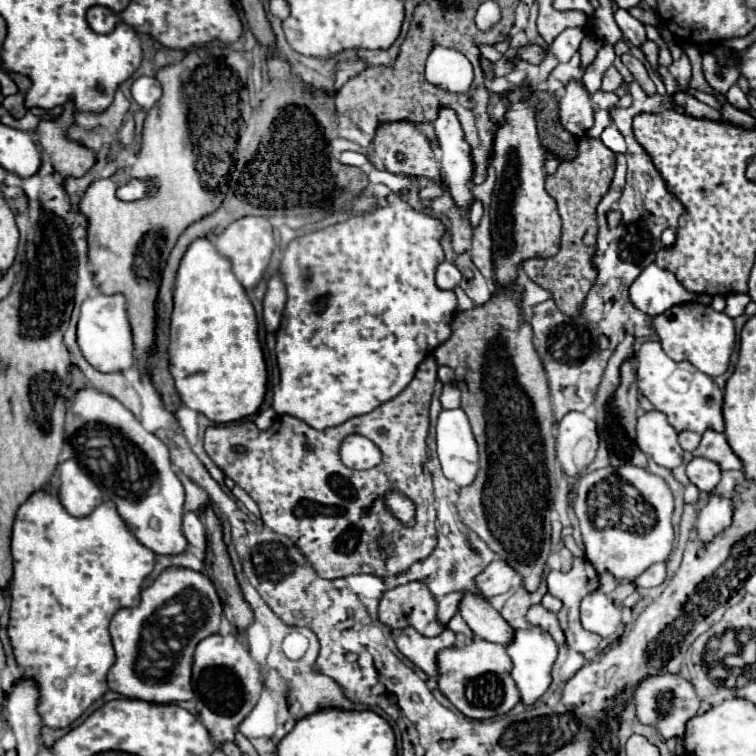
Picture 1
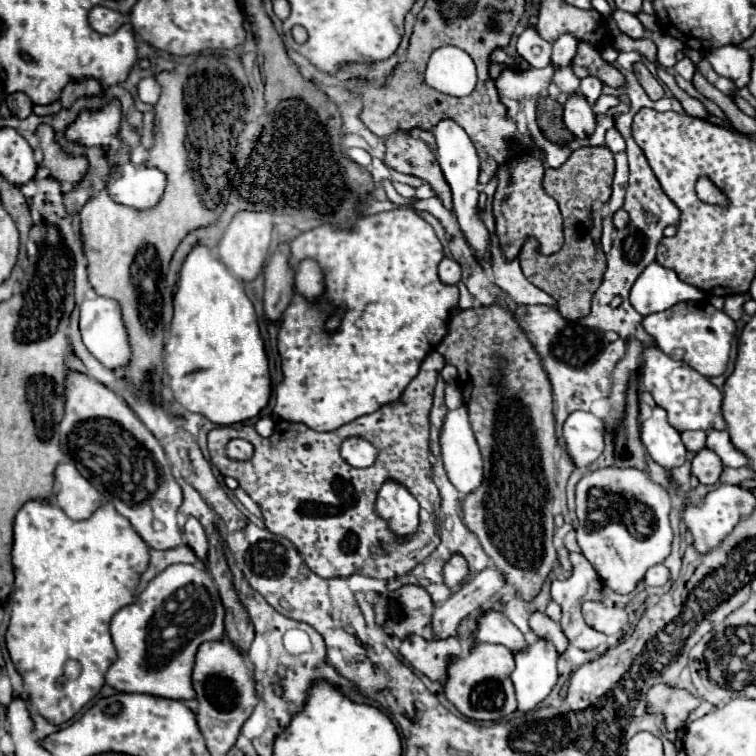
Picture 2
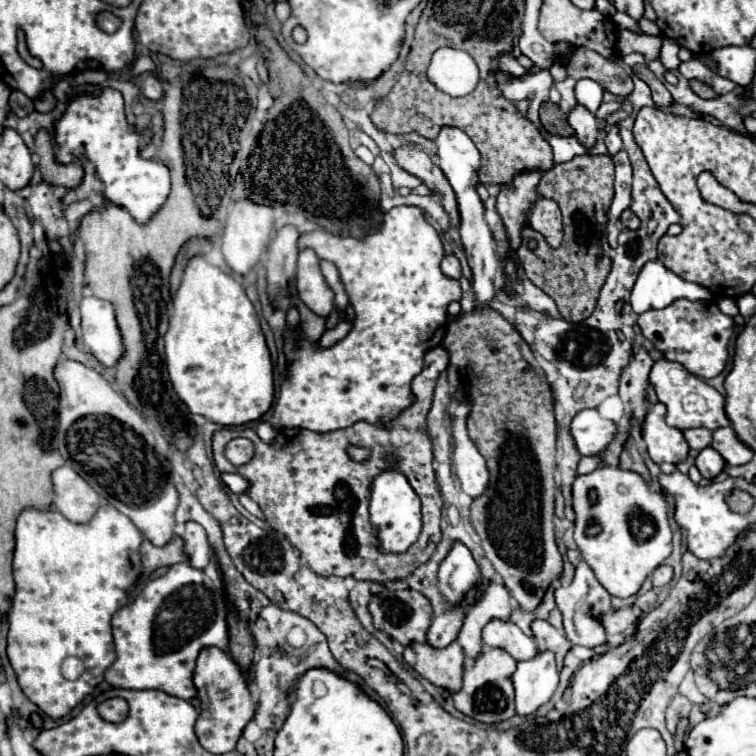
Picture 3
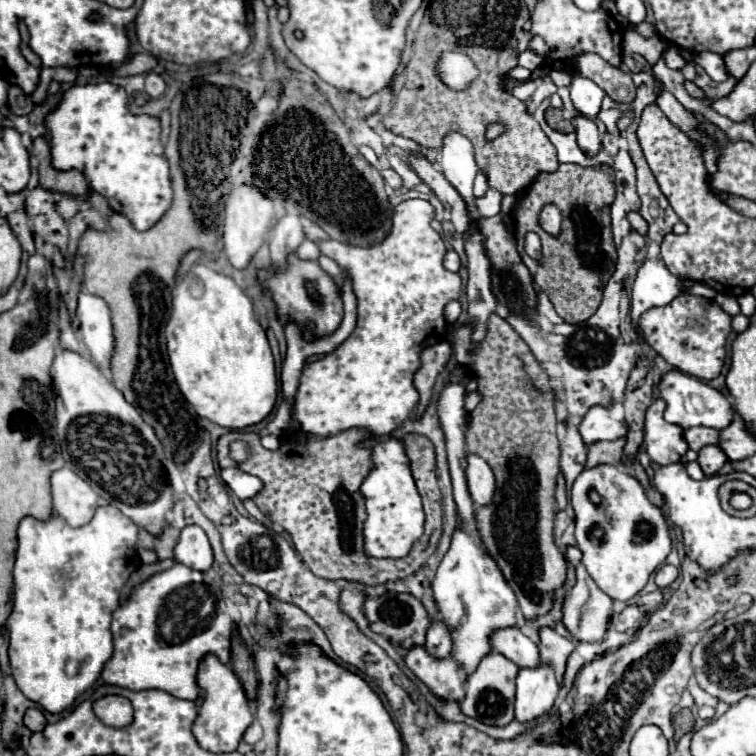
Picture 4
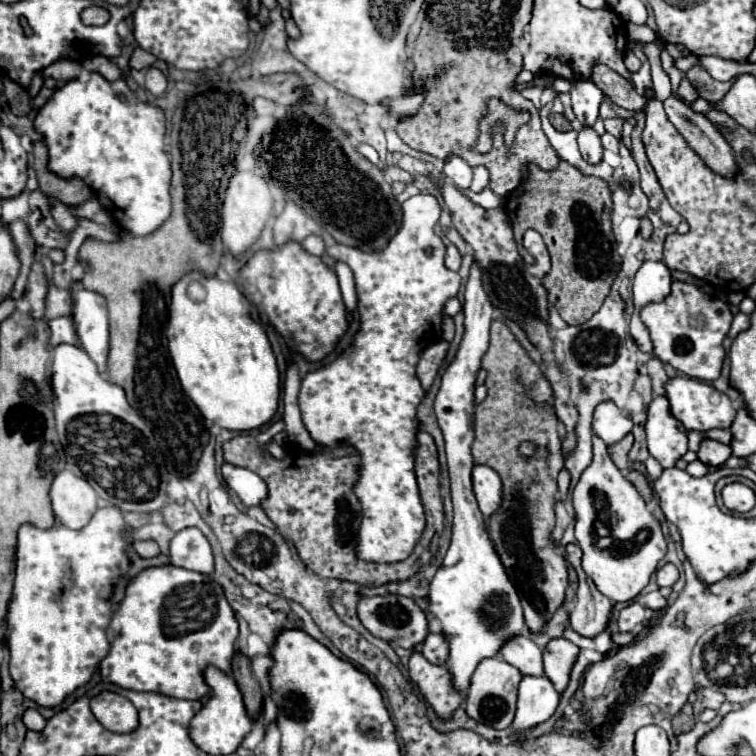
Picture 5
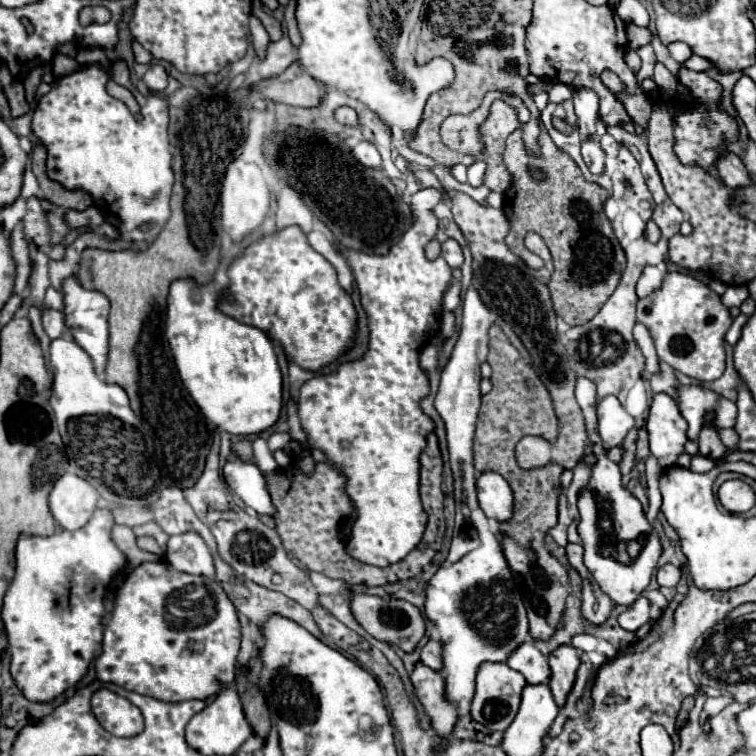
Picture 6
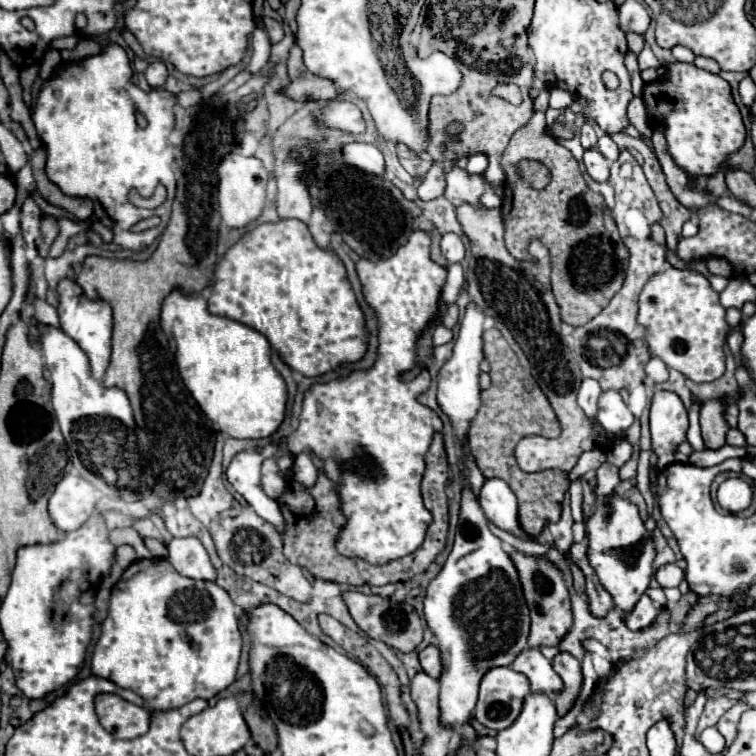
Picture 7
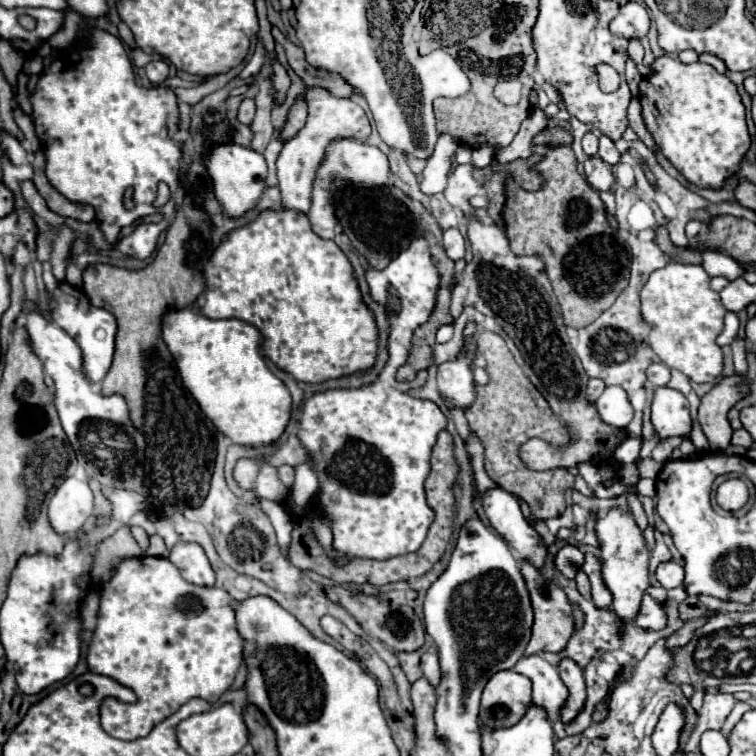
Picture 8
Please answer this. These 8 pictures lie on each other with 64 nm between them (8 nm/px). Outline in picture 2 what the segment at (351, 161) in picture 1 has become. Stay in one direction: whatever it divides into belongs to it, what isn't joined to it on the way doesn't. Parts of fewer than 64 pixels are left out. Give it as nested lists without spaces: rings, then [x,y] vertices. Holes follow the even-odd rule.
[[[348,148],[348,152],[346,152],[354,162],[358,162],[360,166],[370,166],[370,162],[372,162],[372,156],[364,150],[364,148]]]

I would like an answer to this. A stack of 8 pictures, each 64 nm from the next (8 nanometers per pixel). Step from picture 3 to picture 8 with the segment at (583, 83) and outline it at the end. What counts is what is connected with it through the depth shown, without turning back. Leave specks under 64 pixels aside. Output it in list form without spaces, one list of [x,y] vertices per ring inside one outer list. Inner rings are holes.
[[[588,132],[582,138],[582,148],[584,148],[584,152],[586,152],[588,158],[594,158],[596,156],[596,150],[598,150],[598,138],[592,132]]]

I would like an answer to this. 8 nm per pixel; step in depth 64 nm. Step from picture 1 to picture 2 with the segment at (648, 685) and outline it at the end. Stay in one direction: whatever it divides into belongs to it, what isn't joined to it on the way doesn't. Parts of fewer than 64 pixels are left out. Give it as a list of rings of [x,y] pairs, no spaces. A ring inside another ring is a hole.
[[[654,686],[648,692],[648,710],[656,710],[666,716],[666,730],[680,730],[688,714],[700,704],[698,698],[690,696],[686,690],[670,686]]]

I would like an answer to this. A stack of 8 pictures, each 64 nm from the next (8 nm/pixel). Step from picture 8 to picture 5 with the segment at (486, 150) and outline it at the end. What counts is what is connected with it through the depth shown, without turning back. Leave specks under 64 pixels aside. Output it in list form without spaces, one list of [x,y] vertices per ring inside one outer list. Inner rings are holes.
[[[476,166],[474,168],[474,178],[472,178],[470,190],[472,192],[480,192],[486,186],[488,186],[488,170],[486,170],[486,166]]]

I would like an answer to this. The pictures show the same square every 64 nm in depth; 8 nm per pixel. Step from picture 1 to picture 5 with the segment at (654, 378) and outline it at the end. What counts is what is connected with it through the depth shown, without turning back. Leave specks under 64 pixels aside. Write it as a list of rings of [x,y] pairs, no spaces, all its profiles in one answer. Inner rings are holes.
[[[672,378],[666,384],[666,398],[670,400],[672,414],[680,418],[687,432],[706,432],[712,428],[730,428],[732,420],[736,416],[736,408],[732,406],[730,398],[722,392],[718,392],[714,386],[706,382],[698,382],[692,378]]]

